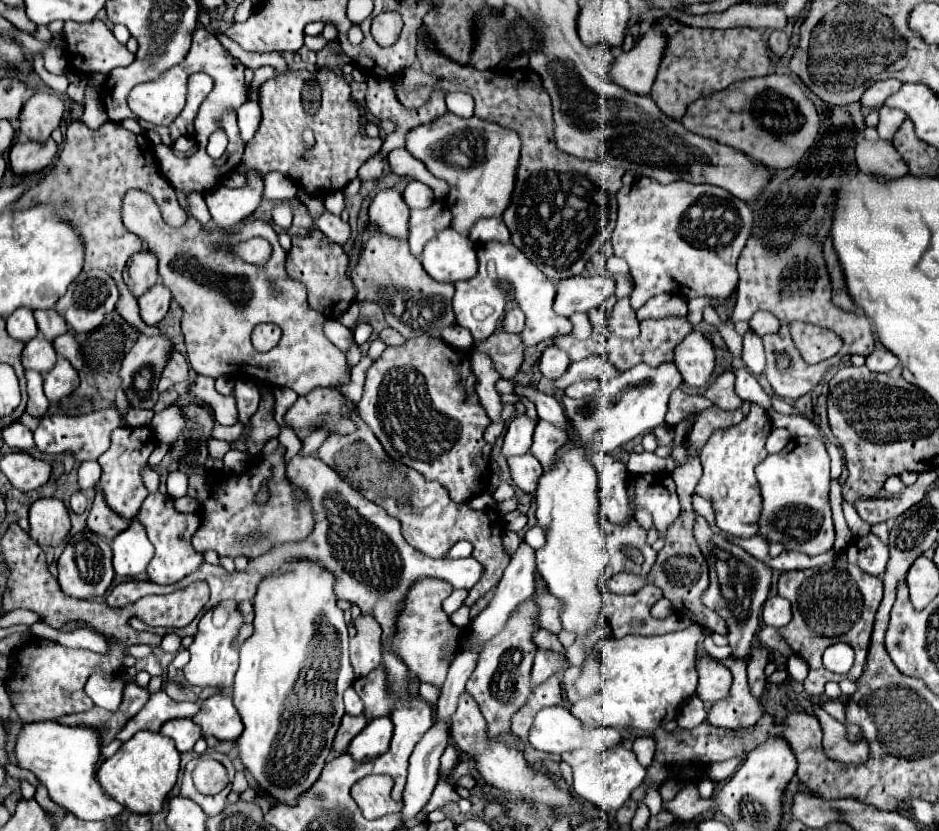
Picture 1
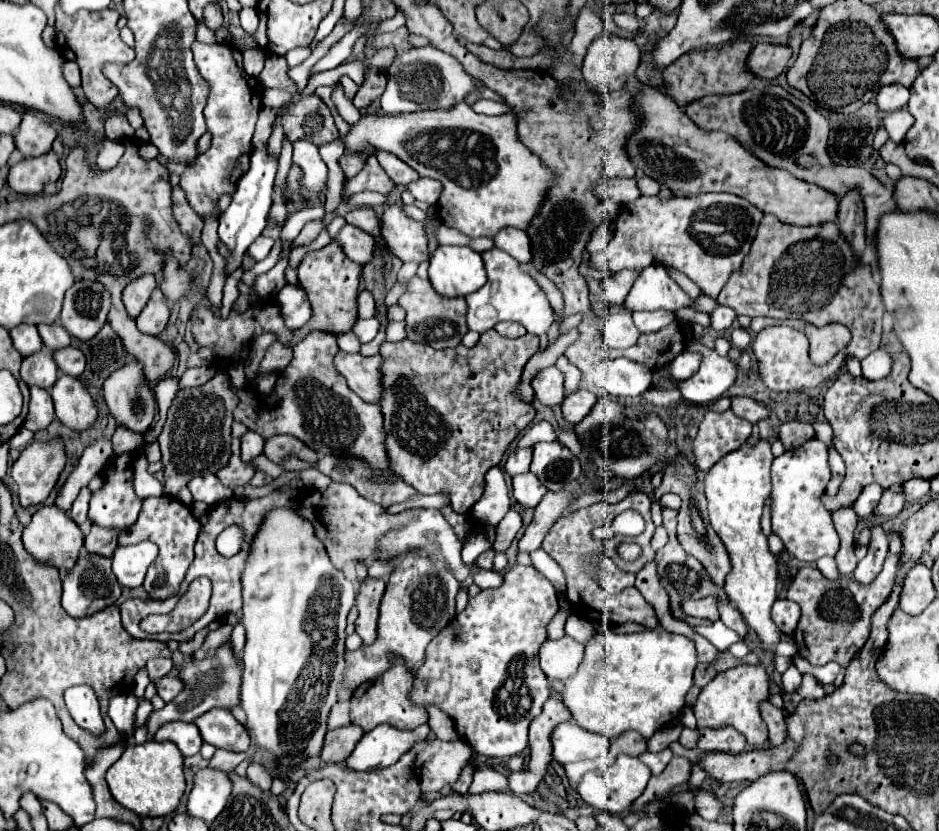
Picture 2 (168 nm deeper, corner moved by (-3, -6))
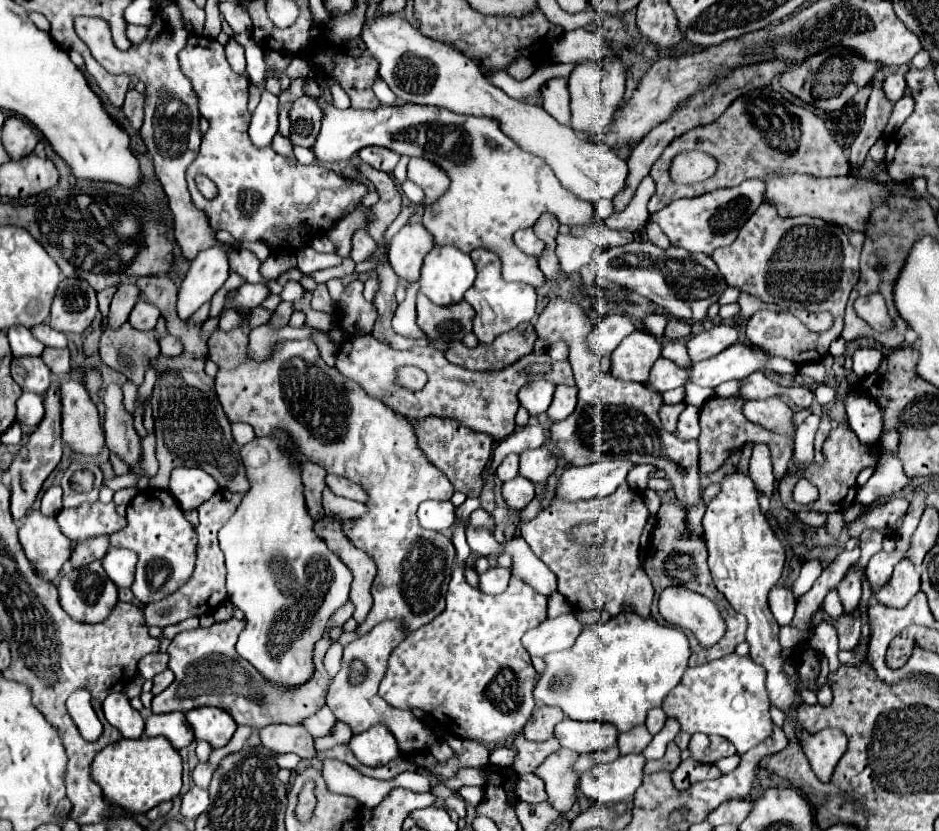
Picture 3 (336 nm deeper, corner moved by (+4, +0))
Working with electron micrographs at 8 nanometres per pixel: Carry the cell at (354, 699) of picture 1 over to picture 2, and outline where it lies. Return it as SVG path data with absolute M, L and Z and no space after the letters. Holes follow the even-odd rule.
M338 702L332 708L332 718L330 718L330 730L332 728L340 728L340 726L348 726L350 720L350 702Z

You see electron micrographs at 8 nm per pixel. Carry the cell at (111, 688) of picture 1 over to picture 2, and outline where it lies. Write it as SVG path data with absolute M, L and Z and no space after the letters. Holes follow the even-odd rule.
M118 694L110 698L108 716L112 718L120 734L124 736L132 734L132 722L134 722L136 708L138 708L138 698L134 694Z

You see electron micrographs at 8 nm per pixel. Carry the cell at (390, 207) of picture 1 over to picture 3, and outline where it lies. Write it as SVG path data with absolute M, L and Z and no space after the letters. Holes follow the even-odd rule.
M405 224L391 240L389 262L399 278L413 282L419 278L419 268L423 258L435 246L433 236L423 228L423 224Z

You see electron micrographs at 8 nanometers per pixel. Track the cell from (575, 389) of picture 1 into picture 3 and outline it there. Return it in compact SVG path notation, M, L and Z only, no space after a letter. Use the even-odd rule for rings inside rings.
M557 386L547 416L553 422L565 420L565 416L569 416L575 410L575 404L577 404L577 390L571 386Z

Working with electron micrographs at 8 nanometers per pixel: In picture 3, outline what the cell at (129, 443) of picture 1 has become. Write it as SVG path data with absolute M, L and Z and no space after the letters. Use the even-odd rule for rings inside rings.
M81 504L71 510L61 510L57 514L57 524L61 526L63 534L71 540L71 546L85 542L97 536L109 536L125 528L125 518L117 516L115 504Z

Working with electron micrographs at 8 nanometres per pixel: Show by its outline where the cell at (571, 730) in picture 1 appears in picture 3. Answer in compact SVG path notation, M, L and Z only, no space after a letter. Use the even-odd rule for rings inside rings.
M565 718L561 724L557 724L555 736L559 738L561 746L585 754L615 746L619 730L609 722L575 722Z

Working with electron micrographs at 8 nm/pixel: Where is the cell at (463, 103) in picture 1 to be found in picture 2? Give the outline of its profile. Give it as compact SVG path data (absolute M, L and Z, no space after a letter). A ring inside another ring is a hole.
M481 99L472 104L472 110L479 114L501 115L509 112L511 108L507 104L501 102L488 99Z

